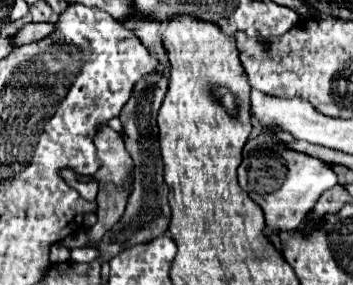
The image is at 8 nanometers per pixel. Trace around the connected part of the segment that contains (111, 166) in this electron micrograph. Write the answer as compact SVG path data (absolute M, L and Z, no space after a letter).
M100 125L94 135L96 157L102 163L94 175L80 175L78 181L98 181L98 185L114 183L116 187L124 187L126 179L132 175L134 163L128 155L120 133L116 133L110 125Z

